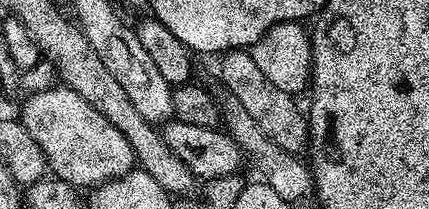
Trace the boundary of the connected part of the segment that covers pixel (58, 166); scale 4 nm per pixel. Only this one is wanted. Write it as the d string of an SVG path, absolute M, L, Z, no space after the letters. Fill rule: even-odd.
M53 85L45 91L33 91L27 98L18 114L19 122L23 123L26 133L38 141L47 170L55 178L77 189L91 189L133 170L130 141L126 141L86 97L78 97L69 87Z

